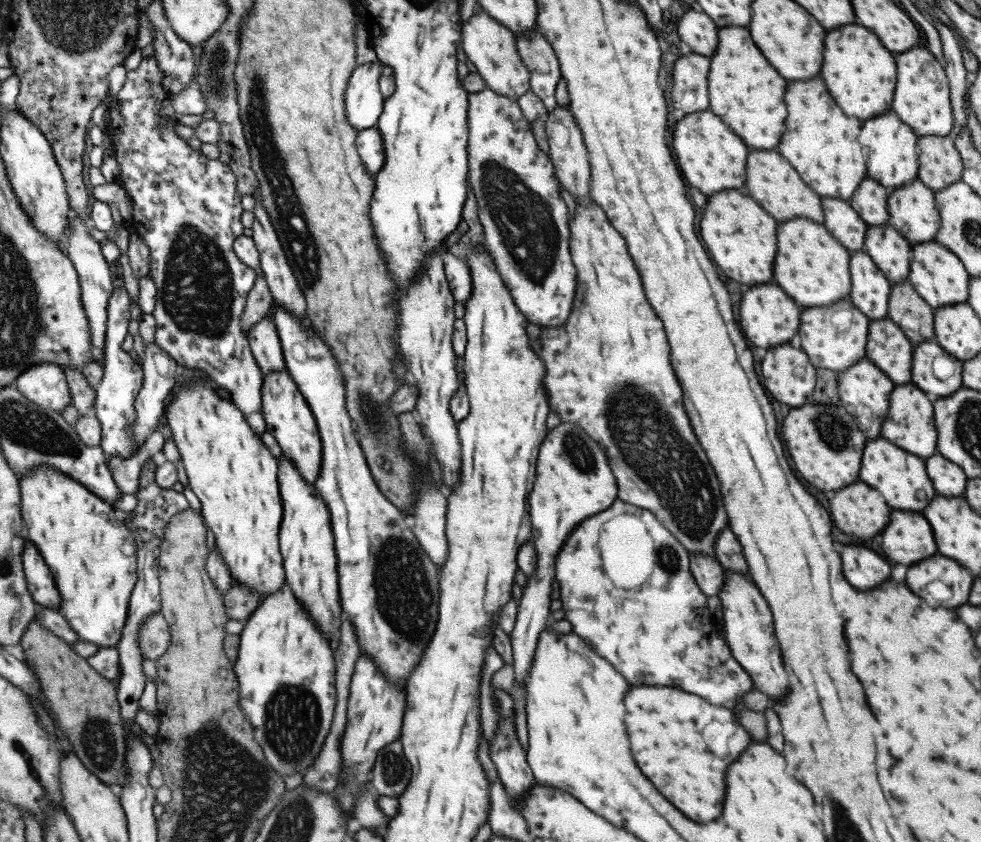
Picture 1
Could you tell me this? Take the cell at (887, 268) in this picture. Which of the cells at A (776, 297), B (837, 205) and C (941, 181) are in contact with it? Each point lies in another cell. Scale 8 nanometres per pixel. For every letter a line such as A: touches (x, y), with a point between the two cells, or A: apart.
A: apart
B: touches (862, 237)
C: apart

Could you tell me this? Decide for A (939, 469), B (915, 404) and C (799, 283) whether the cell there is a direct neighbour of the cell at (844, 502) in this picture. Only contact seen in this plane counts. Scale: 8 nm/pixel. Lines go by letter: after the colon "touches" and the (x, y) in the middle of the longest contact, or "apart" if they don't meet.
A: apart
B: apart
C: apart

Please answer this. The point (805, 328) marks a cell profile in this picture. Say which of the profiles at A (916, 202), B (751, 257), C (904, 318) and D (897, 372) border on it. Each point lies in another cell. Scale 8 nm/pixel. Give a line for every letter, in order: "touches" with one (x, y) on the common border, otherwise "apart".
A: apart
B: apart
C: apart
D: touches (865, 338)

